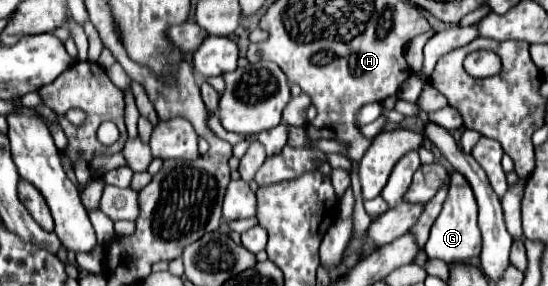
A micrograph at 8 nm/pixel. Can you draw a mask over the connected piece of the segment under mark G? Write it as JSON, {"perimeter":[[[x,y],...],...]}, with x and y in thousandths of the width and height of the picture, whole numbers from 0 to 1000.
{"perimeter":[[[825,605],[821,612],[821,675],[810,703],[807,745],[799,752],[799,773],[792,773],[788,808],[785,808],[785,836],[774,864],[777,892],[785,906],[803,906],[818,927],[825,920],[850,920],[865,899],[872,899],[876,885],[876,815],[872,815],[872,724],[865,703],[865,675],[854,647],[854,633],[839,612],[839,605]]]}

